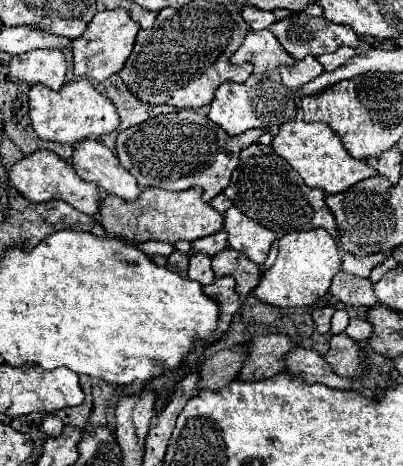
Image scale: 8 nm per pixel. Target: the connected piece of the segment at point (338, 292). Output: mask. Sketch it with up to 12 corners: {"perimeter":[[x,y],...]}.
{"perimeter":[[340,271],[330,293],[344,305],[372,307],[378,301],[370,279]]}

